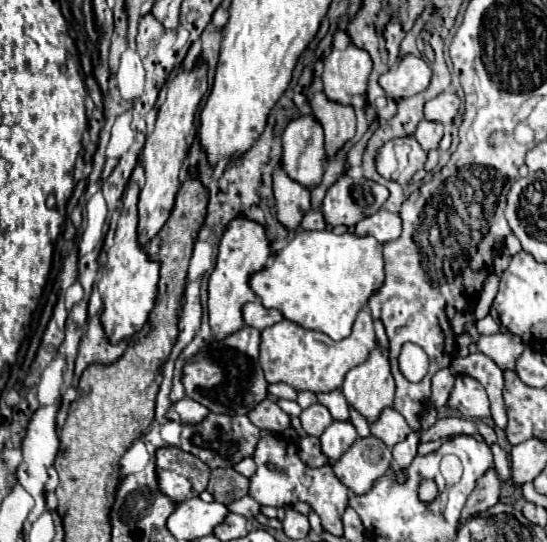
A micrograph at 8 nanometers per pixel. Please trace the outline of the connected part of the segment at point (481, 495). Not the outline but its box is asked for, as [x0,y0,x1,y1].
[464,467,502,515]

